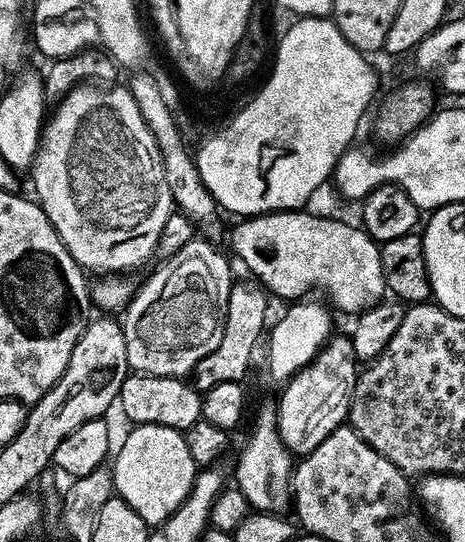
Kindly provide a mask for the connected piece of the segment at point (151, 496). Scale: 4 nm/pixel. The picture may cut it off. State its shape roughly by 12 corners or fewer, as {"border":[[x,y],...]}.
{"border":[[137,425],[112,467],[114,491],[161,526],[200,467],[185,435]]}

